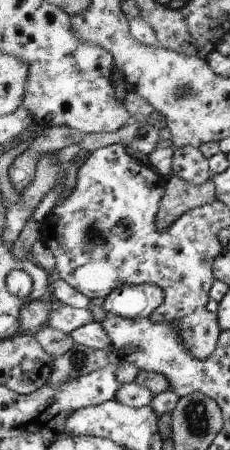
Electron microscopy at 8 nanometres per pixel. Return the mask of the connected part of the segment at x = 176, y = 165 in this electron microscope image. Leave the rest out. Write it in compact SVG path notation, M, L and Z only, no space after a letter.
M196 147L174 149L172 169L173 174L193 185L203 185L212 179L208 159Z

